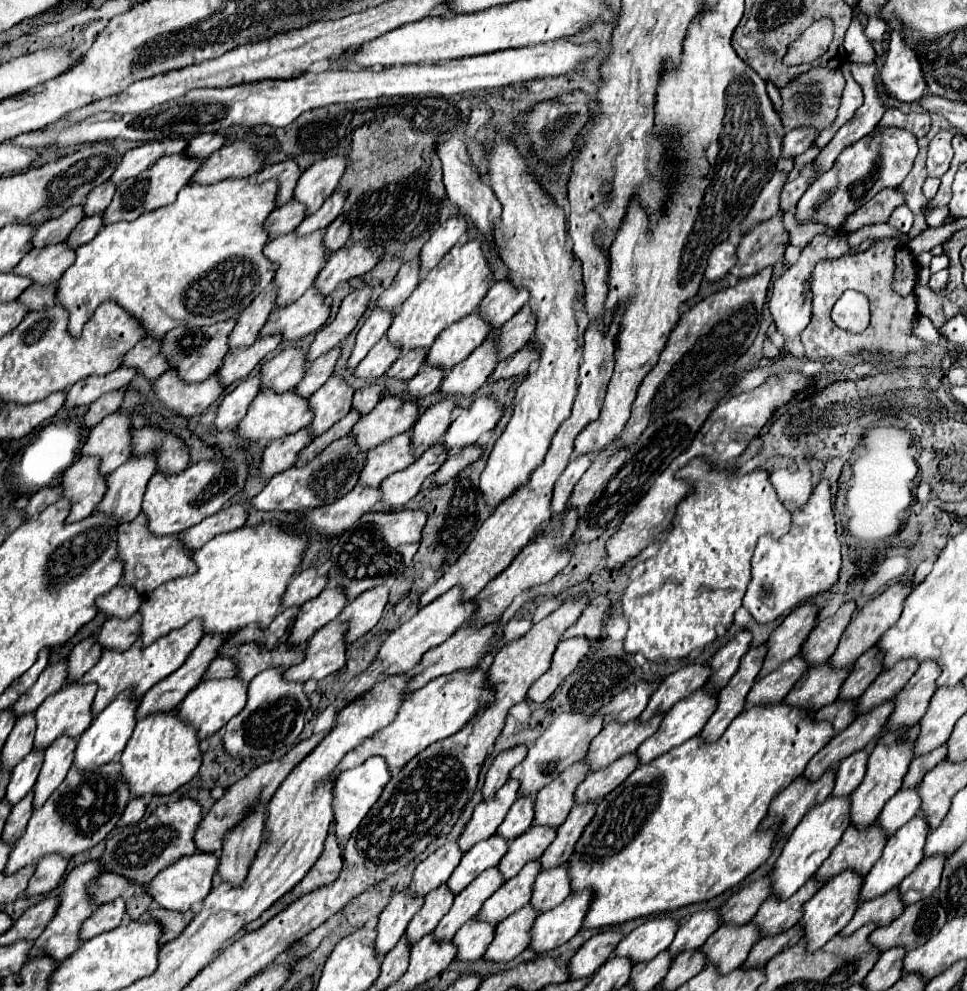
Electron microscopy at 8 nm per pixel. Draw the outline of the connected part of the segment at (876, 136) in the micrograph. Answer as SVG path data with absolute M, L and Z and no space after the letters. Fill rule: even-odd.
M881 129L875 131L873 135L865 135L863 139L851 143L843 153L835 159L833 167L803 193L803 197L797 203L797 219L801 223L813 221L813 223L823 223L827 227L841 227L841 223L855 213L867 199L875 197L879 191L887 187L899 187L907 173L913 167L913 159L919 151L917 138L909 131L901 129ZM873 143L873 145L871 145ZM819 199L827 199L815 209L815 203Z

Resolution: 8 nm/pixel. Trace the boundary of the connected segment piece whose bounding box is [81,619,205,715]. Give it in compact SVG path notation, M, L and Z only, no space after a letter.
M193 619L191 623L187 623L187 627L181 627L179 631L173 631L171 635L165 635L163 639L157 639L147 649L131 647L127 651L103 651L103 657L99 659L99 663L89 673L85 673L81 679L83 683L89 681L89 683L99 685L99 691L93 701L93 713L99 715L121 691L129 687L135 687L135 693L143 697L155 683L165 679L167 675L171 675L185 663L185 659L197 647L203 635L205 635L203 619Z

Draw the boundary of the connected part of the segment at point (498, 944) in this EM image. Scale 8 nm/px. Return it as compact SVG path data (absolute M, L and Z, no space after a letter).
M525 905L519 911L515 911L513 915L509 915L507 919L503 919L497 925L495 939L489 945L485 959L505 963L505 961L511 961L513 957L517 957L521 951L525 951L531 943L531 929L539 915L541 915L539 909Z

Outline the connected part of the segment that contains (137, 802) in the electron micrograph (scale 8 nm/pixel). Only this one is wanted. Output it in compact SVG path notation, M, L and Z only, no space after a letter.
M139 797L139 799L131 799L131 803L127 805L127 809L125 809L125 813L123 813L121 825L137 823L137 821L145 815L145 809L147 809L147 801L145 801L143 797Z

